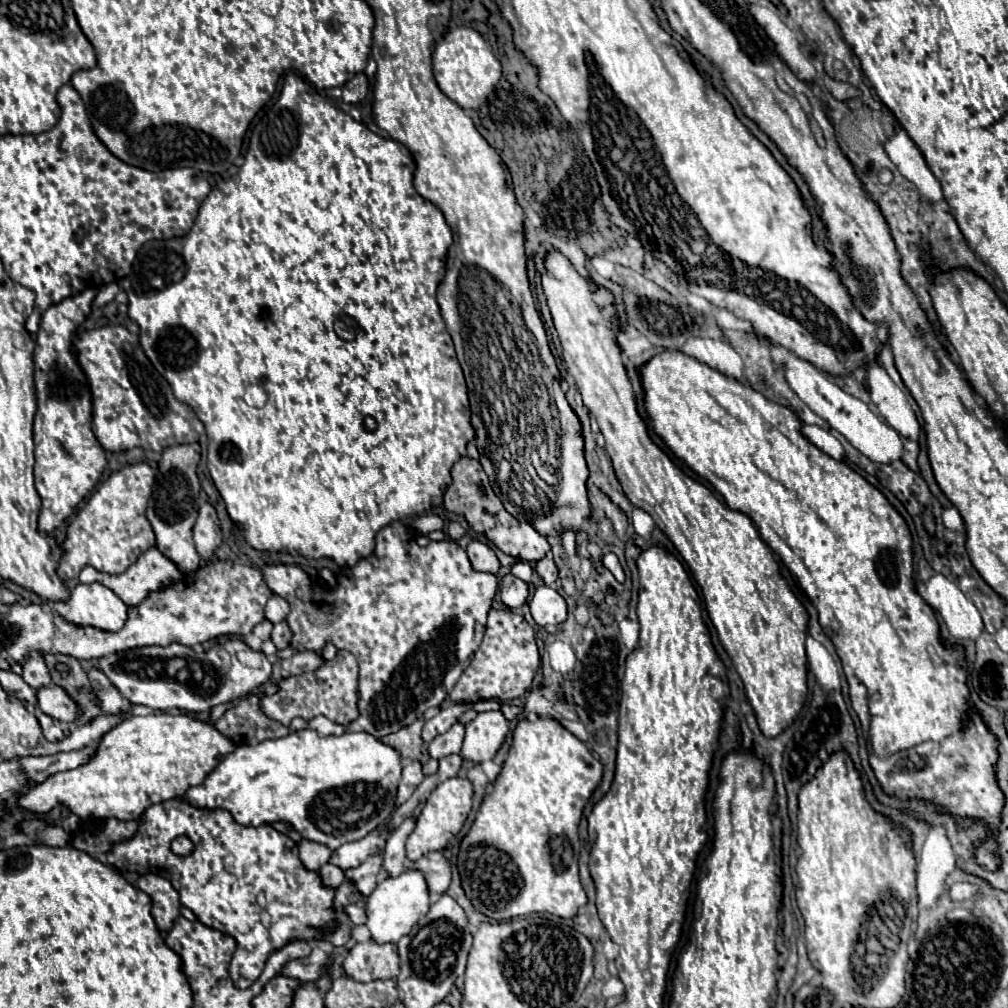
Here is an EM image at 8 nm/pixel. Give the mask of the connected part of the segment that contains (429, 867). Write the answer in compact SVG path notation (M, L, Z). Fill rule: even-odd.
M433 851L429 855L423 855L421 859L411 863L411 869L417 869L425 875L429 893L445 893L451 883L451 867L441 851Z

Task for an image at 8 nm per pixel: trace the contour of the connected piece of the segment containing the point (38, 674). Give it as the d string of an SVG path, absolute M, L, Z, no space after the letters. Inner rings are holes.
M33 655L33 657L23 661L23 679L35 691L41 689L41 687L49 687L51 685L51 675L49 675L49 669L45 665L43 655Z

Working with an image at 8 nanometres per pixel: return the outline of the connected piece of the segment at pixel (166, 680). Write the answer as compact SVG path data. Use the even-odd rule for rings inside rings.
M171 643L167 647L141 647L141 649L129 649L121 653L111 653L107 657L101 657L97 661L97 667L107 675L107 679L119 689L119 693L129 699L133 705L145 705L153 711L169 711L169 709L179 709L179 711L189 711L189 713L203 713L209 711L211 707L219 703L229 703L233 699L245 697L251 691L255 691L259 685L263 685L269 675L271 675L271 663L267 657L263 657L263 667L261 669L249 669L239 663L233 663L229 669L229 675L223 671L223 661L217 653L217 649L209 649L205 653L197 653L185 645Z

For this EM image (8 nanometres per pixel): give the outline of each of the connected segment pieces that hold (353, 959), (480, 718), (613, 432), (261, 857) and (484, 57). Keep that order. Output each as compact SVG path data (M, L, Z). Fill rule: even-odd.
M357 943L343 961L347 977L367 983L375 979L395 979L399 975L399 955L395 943Z
M501 711L479 713L473 721L465 723L465 739L461 757L473 763L483 763L495 757L509 733L507 719Z
M551 253L545 259L545 273L541 275L543 291L553 315L555 329L563 347L563 359L569 375L577 381L585 407L595 415L597 425L605 437L605 449L611 457L617 481L629 501L647 511L655 525L673 541L677 551L687 561L695 581L703 589L709 617L717 629L719 641L733 666L739 673L749 705L755 711L759 729L765 737L777 737L783 729L793 725L807 697L807 655L805 639L809 615L795 599L789 585L779 573L773 553L759 537L753 521L741 511L729 511L717 497L701 483L689 479L649 437L647 425L637 413L635 395L627 371L621 361L621 349L617 345L617 319L619 318L611 295L599 287L593 287L583 275L577 273L573 263L563 253Z
M169 799L157 805L151 805L145 809L145 813L137 819L139 829L131 839L123 839L113 843L113 847L107 851L107 863L113 865L119 873L153 873L169 879L173 887L177 887L181 895L181 905L191 909L201 923L205 923L211 929L225 931L237 941L237 951L231 961L231 979L237 983L237 987L245 989L249 987L263 971L265 959L277 951L277 947L283 947L289 943L289 939L305 939L309 943L313 941L329 941L333 945L343 945L349 935L349 917L343 911L331 909L335 889L329 889L321 885L321 879L315 871L307 871L303 863L297 857L297 845L285 835L273 829L271 825L261 827L245 827L239 825L227 811L223 809L197 809L181 799ZM179 835L187 835L195 851L189 857L179 857L171 851L171 841ZM257 893L265 895L267 913L271 917L271 927L267 929L261 923L261 907L257 903Z
M457 27L453 31L449 31L437 45L433 51L433 73L435 73L435 81L439 85L439 89L451 99L455 101L459 107L463 109L477 109L487 95L493 91L493 87L499 83L501 79L501 63L499 59L493 55L491 45L471 27Z

